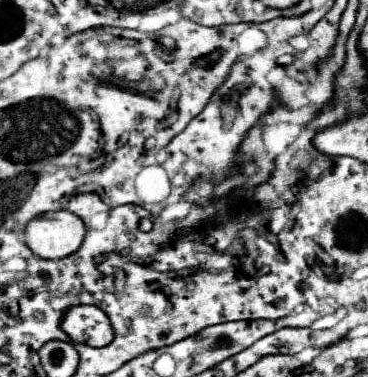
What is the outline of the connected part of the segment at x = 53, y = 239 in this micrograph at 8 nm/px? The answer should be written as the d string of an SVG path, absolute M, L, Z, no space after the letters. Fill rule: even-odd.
M66 210L36 216L24 228L24 242L34 256L58 260L76 252L84 240L84 222Z

